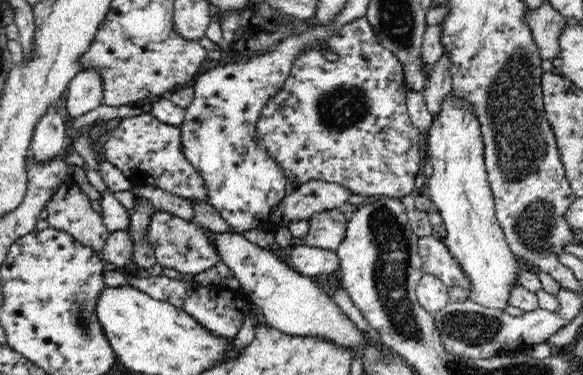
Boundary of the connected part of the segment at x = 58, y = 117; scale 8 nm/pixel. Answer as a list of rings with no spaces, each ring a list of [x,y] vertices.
[[[53,101],[47,113],[37,121],[31,141],[30,152],[37,161],[49,161],[61,156],[69,141],[68,120],[62,102]]]

